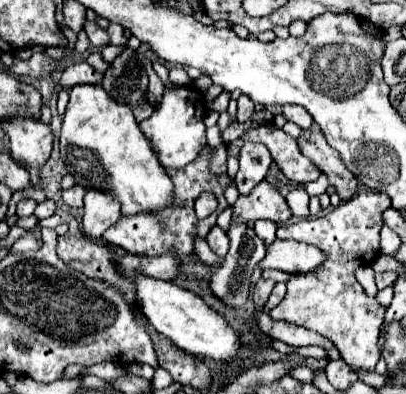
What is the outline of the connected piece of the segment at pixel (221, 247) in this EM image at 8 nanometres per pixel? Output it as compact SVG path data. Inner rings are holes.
M217 225L211 227L211 231L207 233L205 241L209 243L209 247L211 247L213 253L217 253L219 257L225 257L227 249L229 249L229 239L227 239L227 233L221 227L217 227Z

